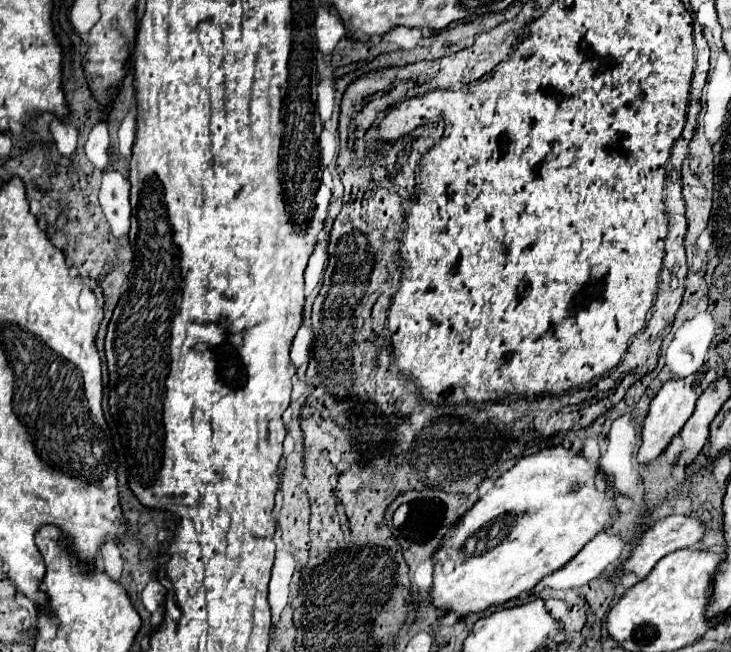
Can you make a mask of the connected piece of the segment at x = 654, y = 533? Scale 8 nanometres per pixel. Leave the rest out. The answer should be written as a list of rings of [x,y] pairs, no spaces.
[[[670,515],[656,521],[644,535],[640,545],[624,563],[624,571],[644,579],[652,567],[672,551],[694,547],[706,533],[706,523],[690,515]]]

